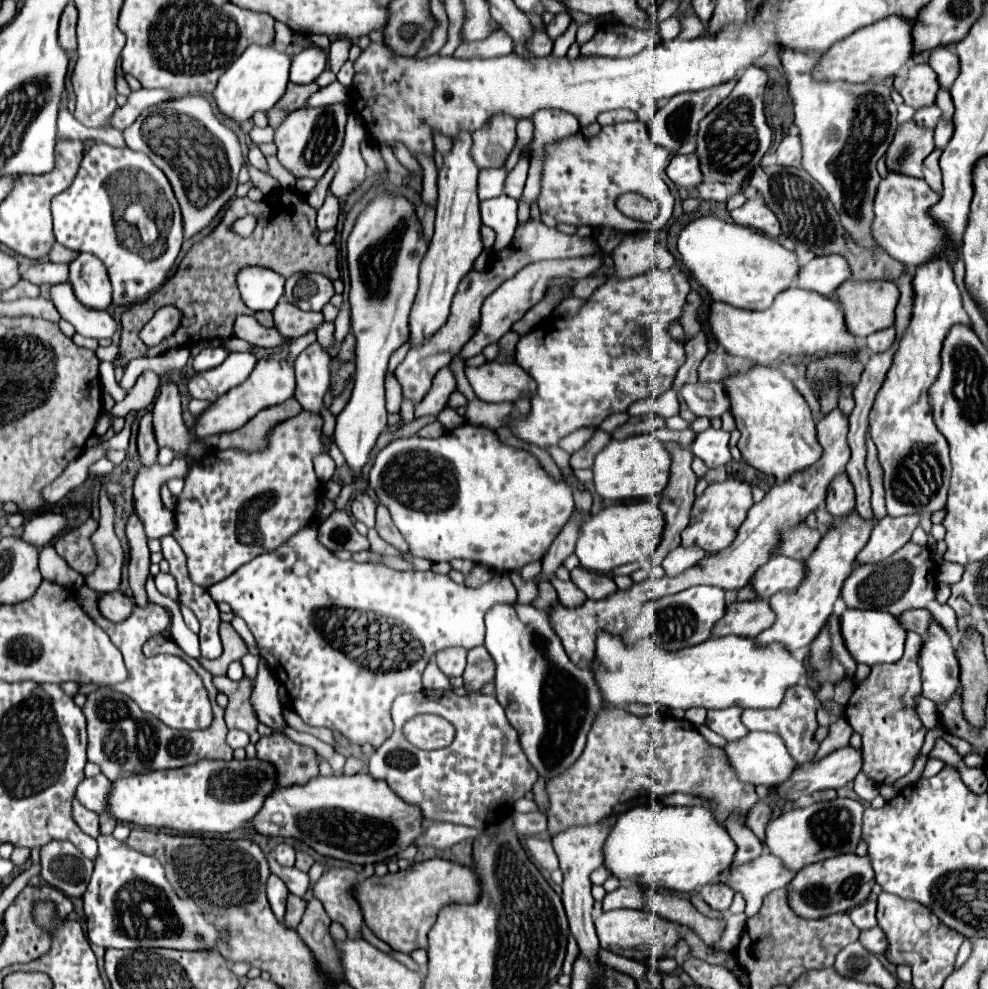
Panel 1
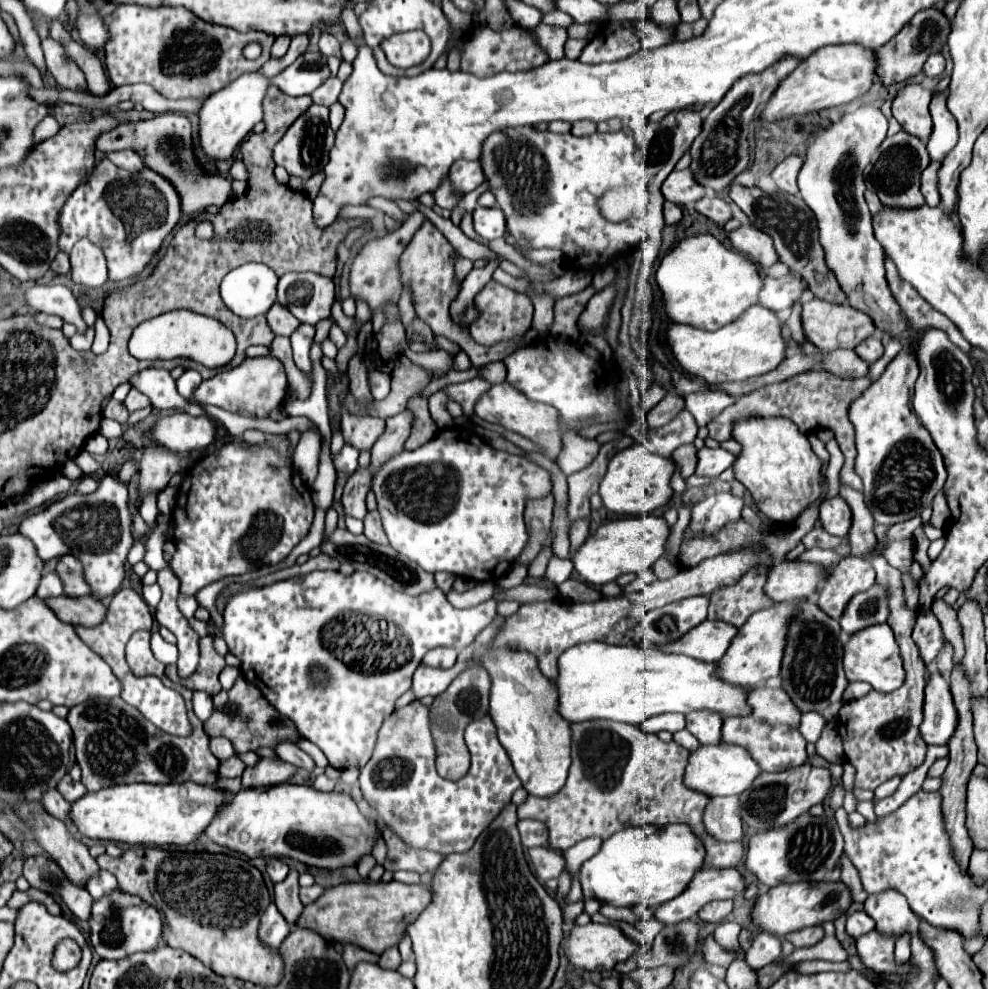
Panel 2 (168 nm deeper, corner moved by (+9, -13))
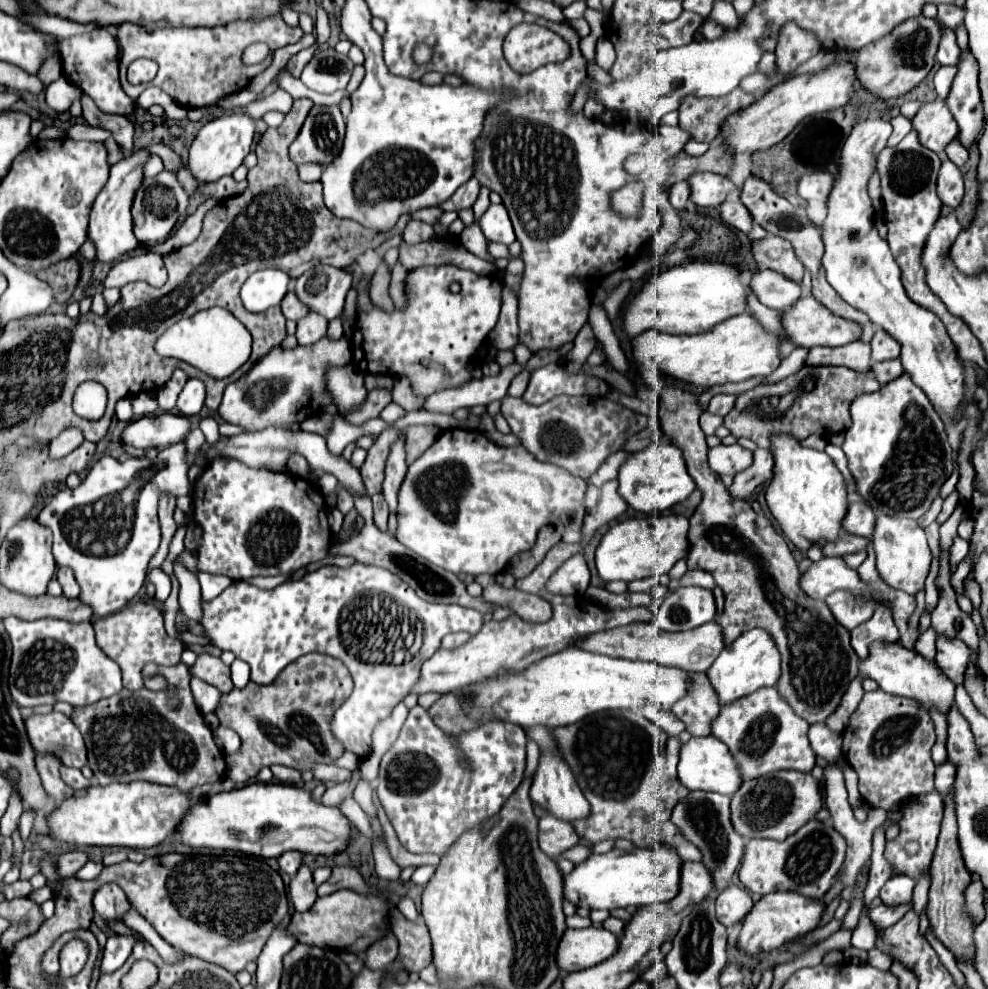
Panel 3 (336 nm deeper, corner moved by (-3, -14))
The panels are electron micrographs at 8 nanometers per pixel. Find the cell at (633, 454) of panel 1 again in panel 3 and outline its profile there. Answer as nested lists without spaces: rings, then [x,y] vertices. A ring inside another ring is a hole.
[[[652,442],[648,448],[630,454],[628,460],[620,466],[618,474],[618,494],[638,512],[662,512],[670,506],[684,502],[690,492],[696,488],[694,480],[686,472],[686,462],[682,458],[682,452],[674,444],[664,442]]]

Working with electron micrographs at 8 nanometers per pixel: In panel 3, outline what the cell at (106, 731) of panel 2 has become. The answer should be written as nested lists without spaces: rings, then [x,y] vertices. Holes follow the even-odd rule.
[[[150,662],[142,672],[146,676],[160,674],[166,678],[168,686],[174,688],[180,698],[178,712],[166,706],[164,692],[158,696],[136,696],[136,692],[126,688],[112,698],[74,708],[72,712],[72,720],[82,732],[88,748],[88,766],[98,784],[108,786],[112,782],[146,780],[190,792],[196,786],[218,782],[224,772],[224,754],[216,746],[212,730],[194,704],[188,666],[182,662],[176,666],[156,666]]]

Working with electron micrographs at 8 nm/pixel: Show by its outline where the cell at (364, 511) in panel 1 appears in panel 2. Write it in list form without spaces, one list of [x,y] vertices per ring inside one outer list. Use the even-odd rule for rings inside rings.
[[[358,467],[344,485],[342,495],[342,507],[346,515],[352,515],[356,519],[364,519],[366,515],[366,495],[372,485],[372,469],[370,467]]]

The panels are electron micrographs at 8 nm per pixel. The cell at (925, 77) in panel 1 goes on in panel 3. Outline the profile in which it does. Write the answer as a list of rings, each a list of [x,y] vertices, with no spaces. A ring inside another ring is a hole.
[[[940,98],[924,104],[912,118],[912,126],[918,132],[922,146],[938,154],[942,154],[944,146],[958,134],[958,124],[952,118],[946,102]]]

